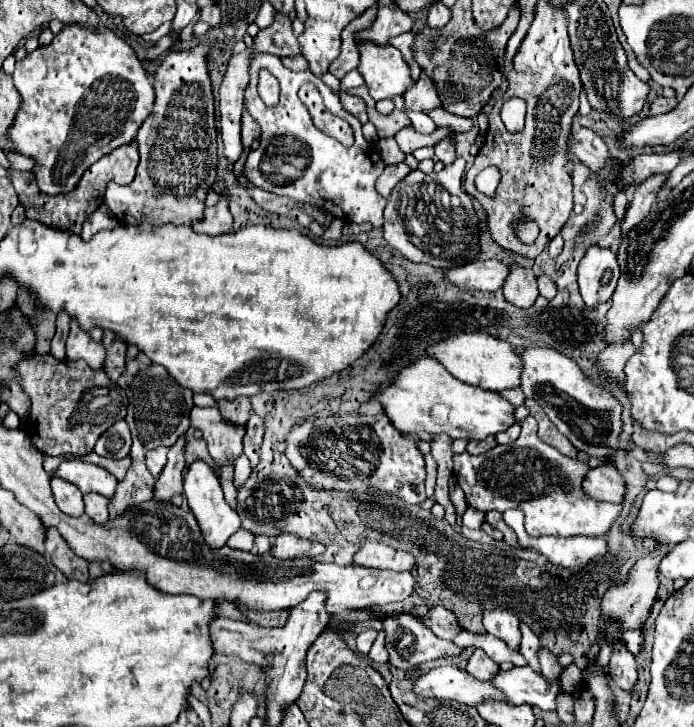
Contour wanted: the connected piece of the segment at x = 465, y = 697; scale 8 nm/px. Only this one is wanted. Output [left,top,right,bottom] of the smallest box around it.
[412,666,504,706]

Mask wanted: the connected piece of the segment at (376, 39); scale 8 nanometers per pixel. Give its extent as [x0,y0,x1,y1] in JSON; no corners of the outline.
[354,8,412,46]

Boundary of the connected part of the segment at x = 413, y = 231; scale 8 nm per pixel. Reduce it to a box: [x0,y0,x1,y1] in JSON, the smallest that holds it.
[384,158,480,268]

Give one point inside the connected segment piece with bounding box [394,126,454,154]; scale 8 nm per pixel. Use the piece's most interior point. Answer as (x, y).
(408, 139)

